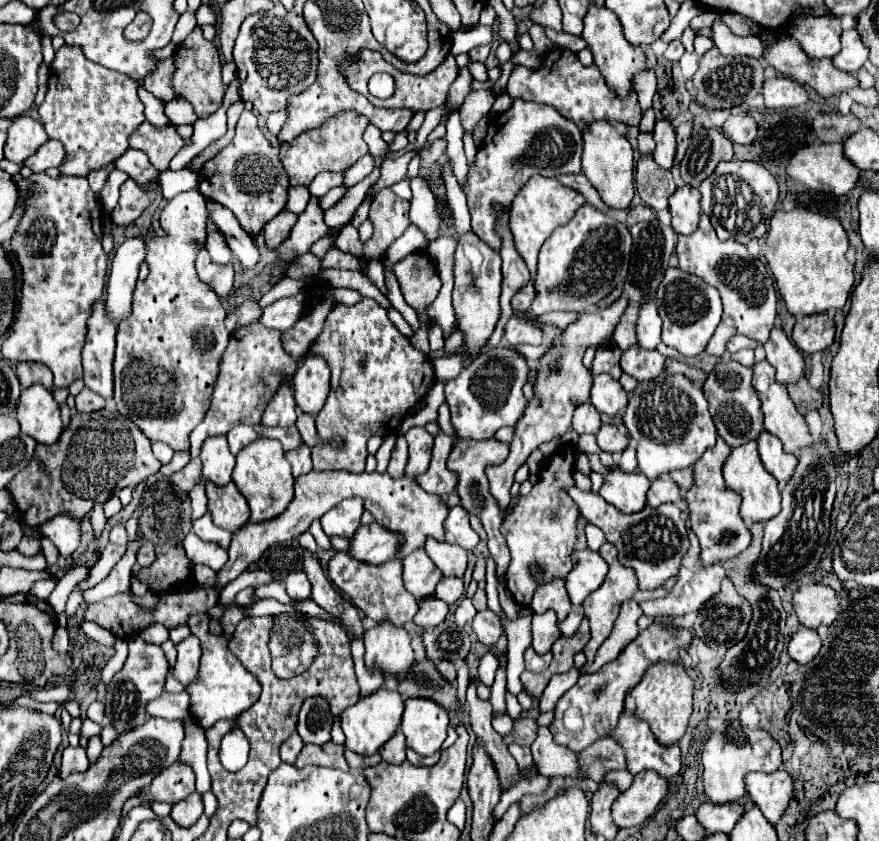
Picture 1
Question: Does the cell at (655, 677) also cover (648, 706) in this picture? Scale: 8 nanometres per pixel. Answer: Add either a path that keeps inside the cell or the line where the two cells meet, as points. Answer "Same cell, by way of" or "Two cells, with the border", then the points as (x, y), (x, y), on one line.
Same cell, by way of (650, 692)

